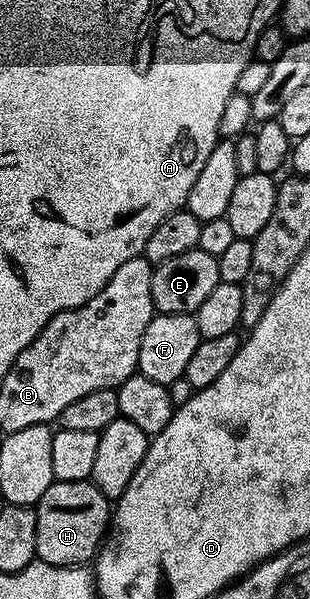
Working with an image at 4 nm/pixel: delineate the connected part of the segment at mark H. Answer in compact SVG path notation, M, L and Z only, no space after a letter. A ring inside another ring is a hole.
M56 480L34 505L37 514L35 555L47 564L83 566L94 561L109 532L112 501L91 480Z

